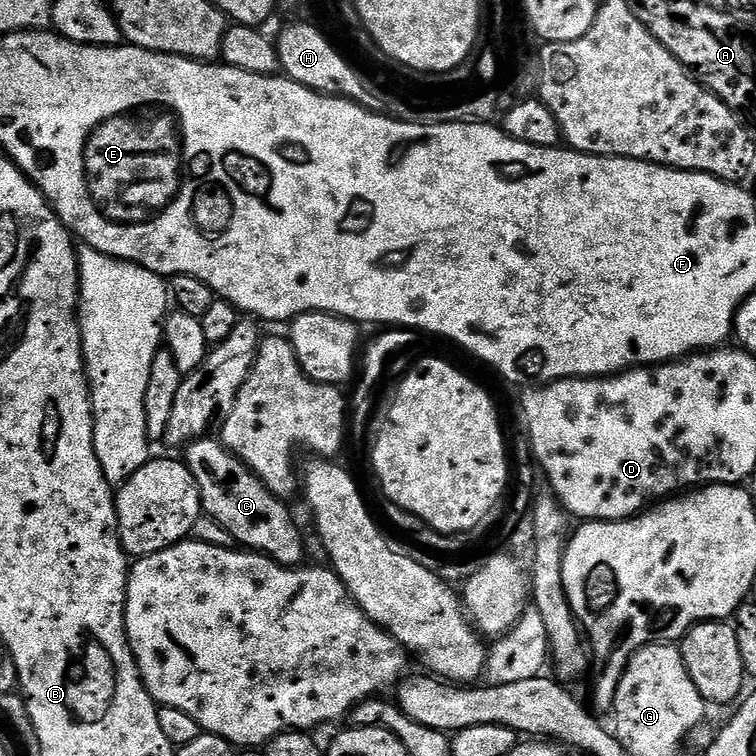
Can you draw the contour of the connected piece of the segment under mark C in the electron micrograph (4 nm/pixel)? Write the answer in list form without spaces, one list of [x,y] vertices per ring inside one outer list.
[[[201,438],[187,445],[182,459],[200,491],[203,515],[224,527],[237,545],[259,552],[278,562],[283,568],[294,568],[305,563],[304,536],[287,508],[285,501],[257,478],[246,465],[228,451],[219,439]]]

